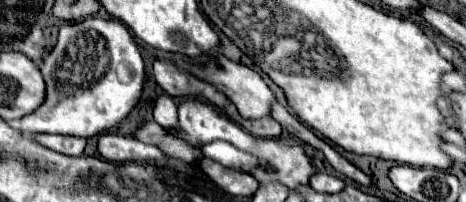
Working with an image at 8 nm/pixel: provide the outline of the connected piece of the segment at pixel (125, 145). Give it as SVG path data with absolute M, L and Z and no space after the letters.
M102 133L98 137L98 153L102 159L112 161L112 163L124 163L124 161L156 161L162 163L170 159L164 155L160 147L145 145L144 143L124 137L115 133Z

